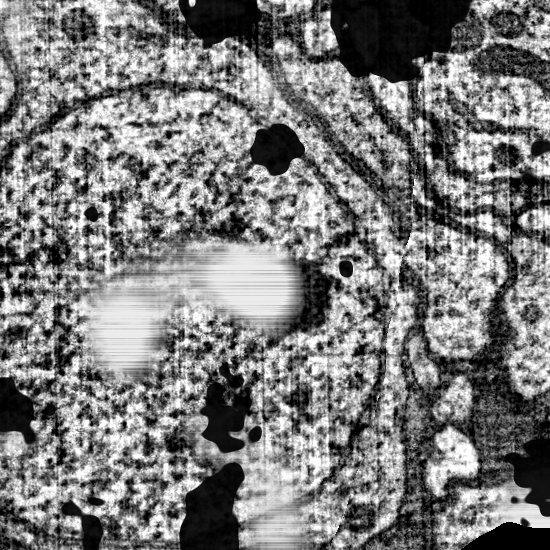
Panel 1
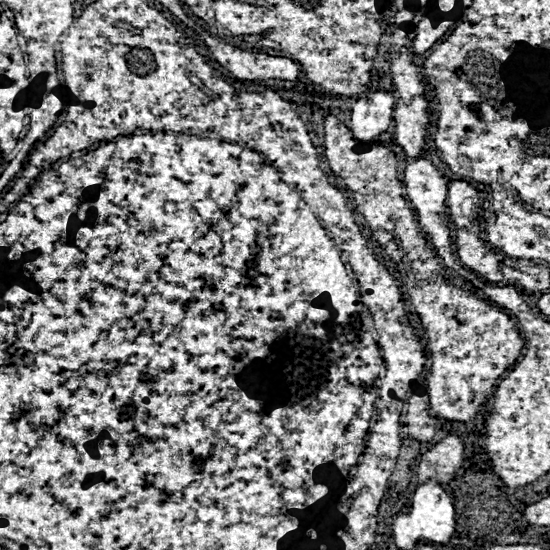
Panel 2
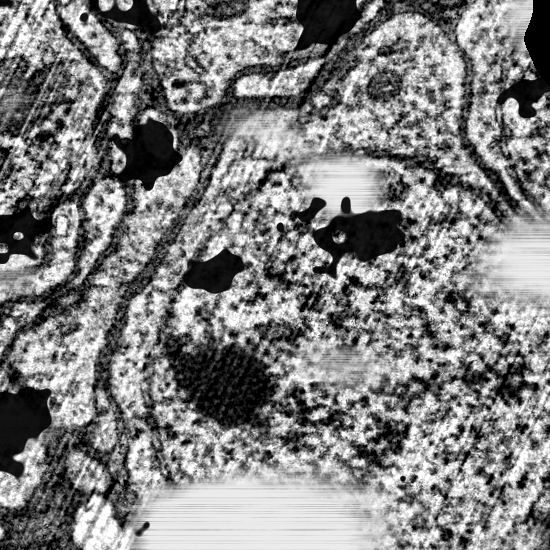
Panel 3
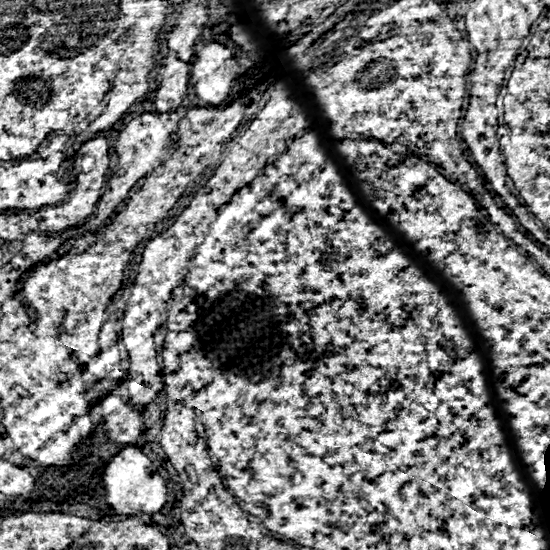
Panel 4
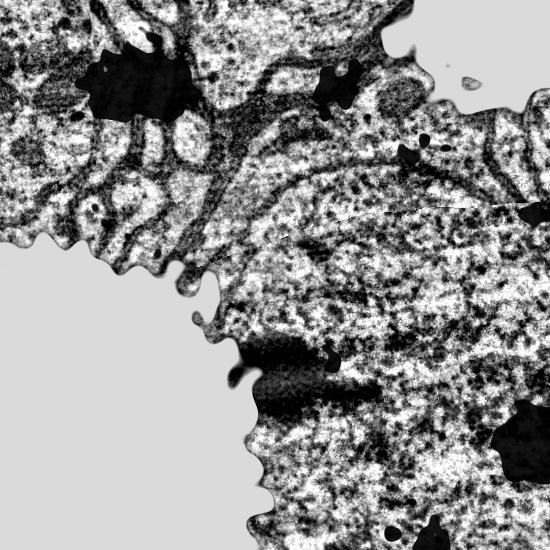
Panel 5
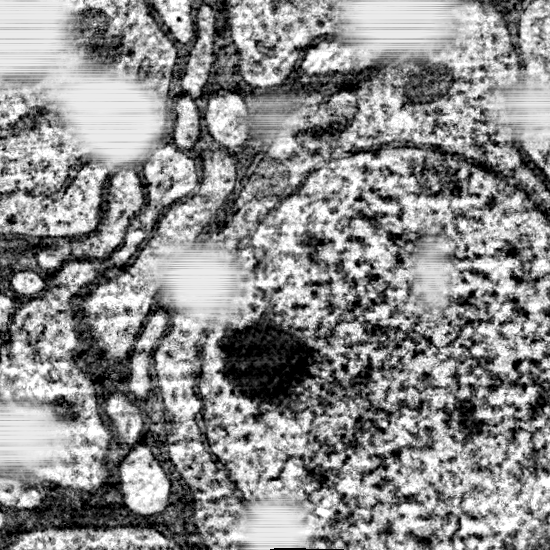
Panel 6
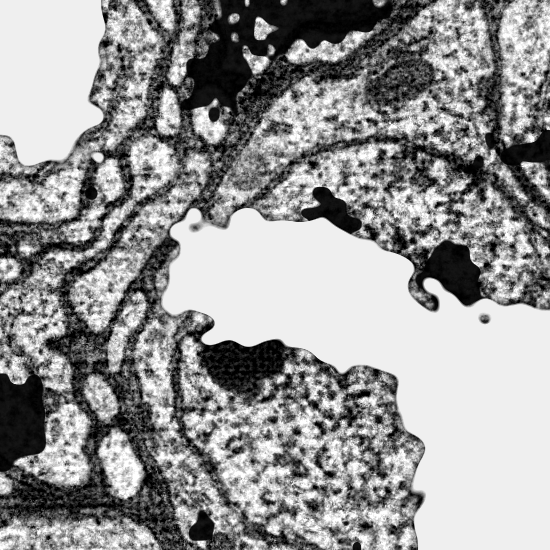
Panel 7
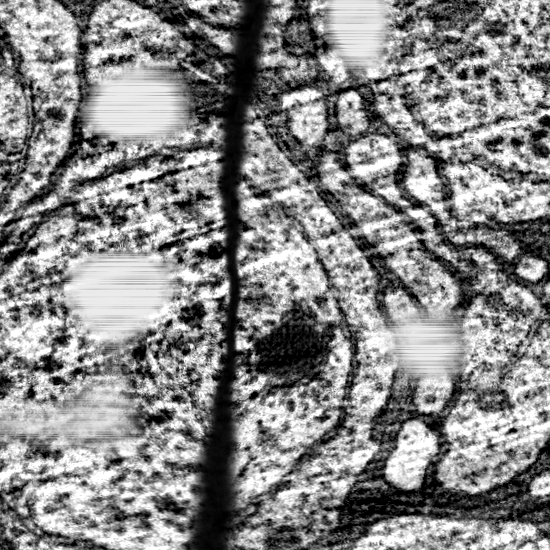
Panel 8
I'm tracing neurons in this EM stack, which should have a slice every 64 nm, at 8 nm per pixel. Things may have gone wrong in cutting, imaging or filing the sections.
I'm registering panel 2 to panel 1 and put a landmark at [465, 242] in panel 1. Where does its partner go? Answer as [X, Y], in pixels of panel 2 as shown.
[486, 312]

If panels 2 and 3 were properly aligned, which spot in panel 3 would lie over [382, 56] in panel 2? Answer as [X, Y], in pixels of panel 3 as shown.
[146, 74]

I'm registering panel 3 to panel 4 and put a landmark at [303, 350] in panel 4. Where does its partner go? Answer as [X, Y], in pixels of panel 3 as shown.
[288, 398]

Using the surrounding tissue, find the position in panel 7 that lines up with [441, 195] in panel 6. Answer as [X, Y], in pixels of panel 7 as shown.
[419, 188]

